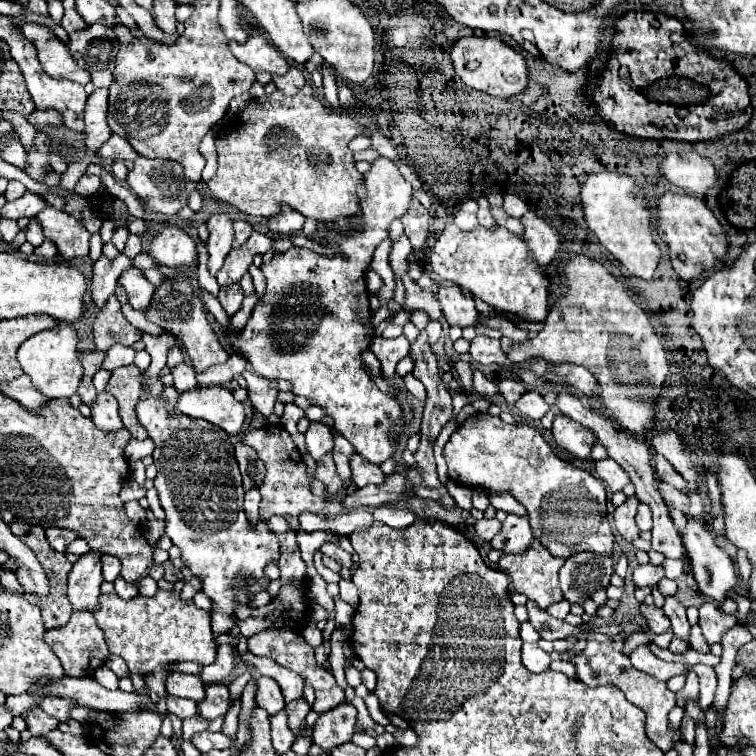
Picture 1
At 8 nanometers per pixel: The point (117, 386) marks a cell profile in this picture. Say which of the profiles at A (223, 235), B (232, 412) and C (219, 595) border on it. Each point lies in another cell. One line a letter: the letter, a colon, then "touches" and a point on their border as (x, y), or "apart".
A: apart
B: apart
C: touches (138, 418)

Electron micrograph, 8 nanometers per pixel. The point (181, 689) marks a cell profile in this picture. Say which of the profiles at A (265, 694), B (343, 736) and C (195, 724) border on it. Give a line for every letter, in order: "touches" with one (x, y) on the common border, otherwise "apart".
A: apart
B: apart
C: apart

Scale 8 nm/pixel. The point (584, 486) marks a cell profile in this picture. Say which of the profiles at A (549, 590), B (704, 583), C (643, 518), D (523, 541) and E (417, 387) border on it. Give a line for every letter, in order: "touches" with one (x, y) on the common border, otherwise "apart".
A: touches (548, 549)
B: apart
C: apart
D: touches (530, 527)
E: apart

